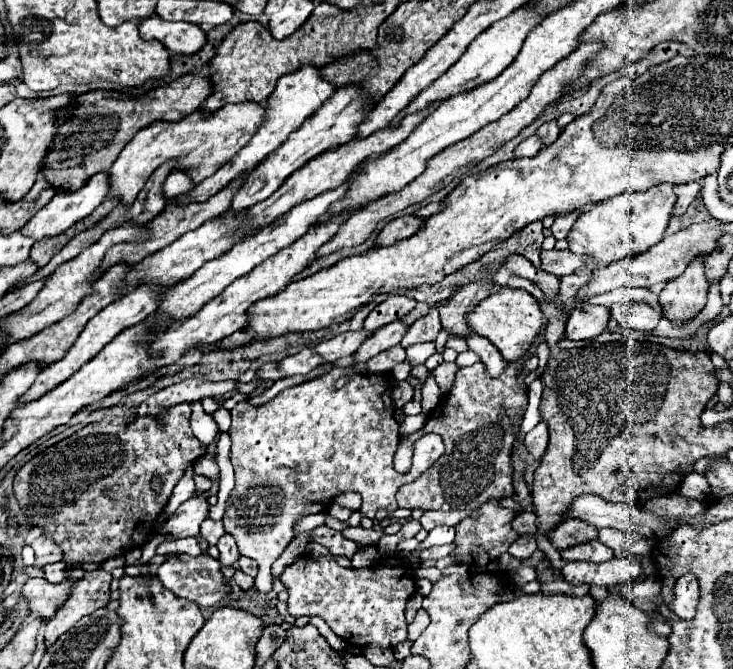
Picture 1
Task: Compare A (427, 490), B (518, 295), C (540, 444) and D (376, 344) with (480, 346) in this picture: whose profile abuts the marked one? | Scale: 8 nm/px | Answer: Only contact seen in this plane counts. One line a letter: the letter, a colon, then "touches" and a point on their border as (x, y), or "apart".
A: touches (488, 372)
B: touches (493, 344)
C: apart
D: apart

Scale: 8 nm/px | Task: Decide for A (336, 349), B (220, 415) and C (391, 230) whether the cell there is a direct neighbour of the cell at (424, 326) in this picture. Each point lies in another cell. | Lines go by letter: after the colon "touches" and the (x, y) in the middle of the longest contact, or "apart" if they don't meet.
A: apart
B: apart
C: apart

